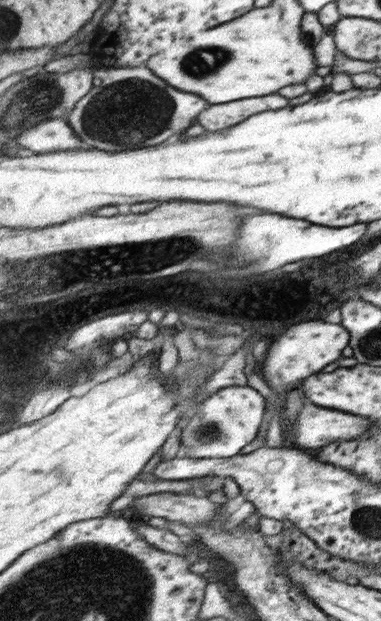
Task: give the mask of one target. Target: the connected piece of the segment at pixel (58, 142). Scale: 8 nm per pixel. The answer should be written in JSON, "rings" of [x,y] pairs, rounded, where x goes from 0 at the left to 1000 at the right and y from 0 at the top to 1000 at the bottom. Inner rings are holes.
{"rings":[[[129,192],[47,213],[47,230],[94,246],[231,237],[171,192]]]}

